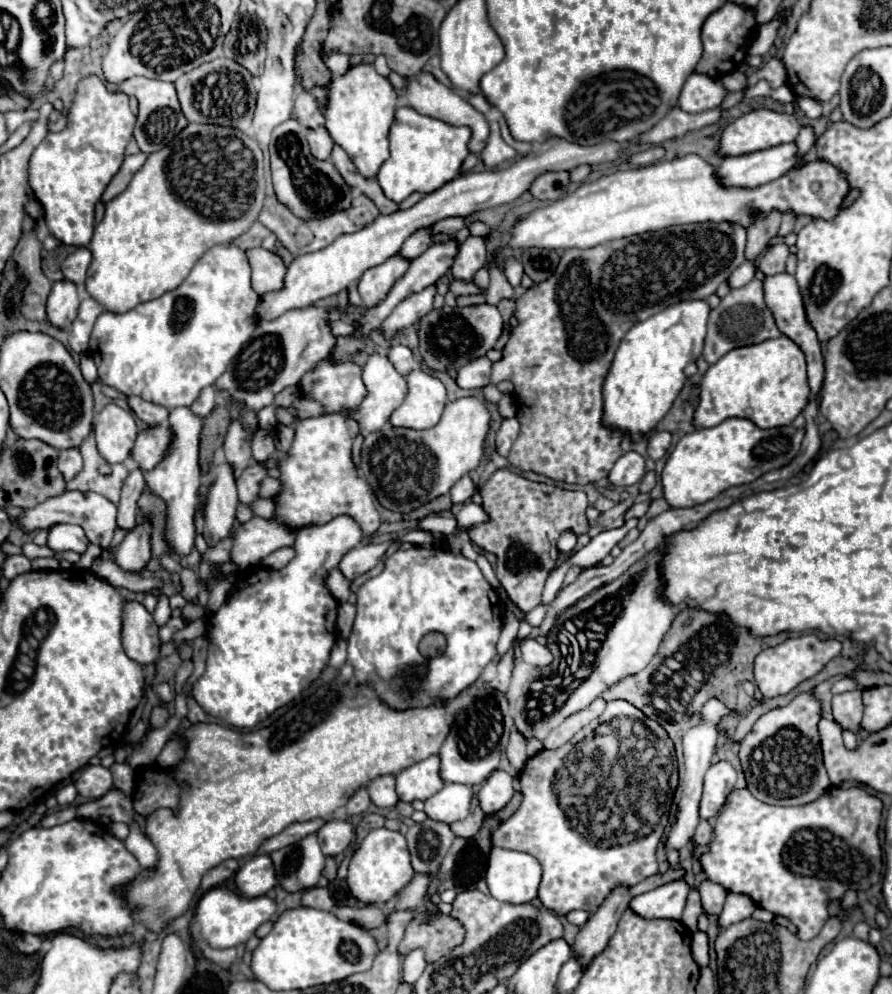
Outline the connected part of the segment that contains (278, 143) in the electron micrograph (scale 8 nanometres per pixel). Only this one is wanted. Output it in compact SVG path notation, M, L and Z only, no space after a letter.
M291 118L273 130L269 152L277 200L285 204L295 216L301 216L301 220L315 220L349 208L351 188L329 160L317 160L309 152L305 128L297 120Z

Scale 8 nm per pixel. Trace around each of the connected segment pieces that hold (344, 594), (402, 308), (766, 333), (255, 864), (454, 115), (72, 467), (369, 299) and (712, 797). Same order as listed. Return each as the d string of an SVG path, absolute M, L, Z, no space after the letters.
M331 570L329 576L327 576L327 580L325 580L325 584L329 586L329 590L333 592L333 596L335 596L341 604L347 602L349 594L351 594L351 580L345 578L341 570Z
M433 284L433 286L429 286L429 288L421 290L421 292L405 298L403 302L399 302L395 306L395 310L385 318L385 322L381 326L383 334L391 338L391 336L395 336L397 330L403 330L407 326L417 324L427 312L431 312L435 294L437 294L437 288Z
M751 280L749 284L731 290L725 298L721 298L721 304L711 310L709 324L707 324L707 336L705 336L705 348L703 358L707 364L715 364L721 356L731 352L739 346L751 346L765 342L769 338L781 336L781 330L777 328L773 314L769 312L765 298L763 298L763 282Z
M255 854L251 860L245 862L235 874L235 886L245 898L257 898L267 894L275 886L275 872L273 872L273 862L267 854Z
M419 72L417 76L411 76L407 78L407 84L403 88L403 96L407 100L407 106L409 108L417 108L417 112L425 114L425 116L433 116L437 120L445 120L447 124L459 124L459 126L469 126L473 130L473 136L471 136L471 142L469 142L469 148L473 152L479 152L483 150L485 146L485 140L489 136L489 124L485 120L485 116L481 112L477 112L463 96L459 96L455 90L443 86L441 82L435 80L433 74L429 72Z
M67 448L59 452L59 470L63 472L65 480L71 480L75 474L79 474L83 468L83 460L79 454L79 448Z
M399 254L391 256L387 262L369 268L361 278L359 278L359 294L361 294L361 304L363 308L373 308L393 288L393 284L407 272L409 262L403 260Z
M729 762L713 764L705 774L699 816L706 821L713 820L723 808L729 792L735 788L735 782L737 782L737 772Z

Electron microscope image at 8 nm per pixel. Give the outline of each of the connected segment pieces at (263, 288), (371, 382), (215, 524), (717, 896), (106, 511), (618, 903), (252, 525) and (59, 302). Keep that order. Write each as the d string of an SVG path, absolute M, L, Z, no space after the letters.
M259 246L259 248L247 250L247 258L251 264L251 284L259 296L263 296L265 292L275 292L283 288L287 266L275 252Z
M369 356L363 366L363 382L369 390L367 398L359 406L361 432L369 434L389 424L389 416L399 408L407 396L405 378L383 356Z
M227 462L213 466L213 484L207 492L205 502L205 530L203 536L207 544L215 544L227 538L235 524L235 508L239 504L233 468Z
M705 880L705 882L701 882L699 892L701 892L701 902L703 902L703 908L707 914L719 914L723 910L723 904L727 898L725 888L721 888L719 884L715 884L711 880Z
M65 492L61 496L53 496L45 502L37 504L37 508L21 510L21 514L17 518L17 526L25 532L35 532L35 530L41 530L41 528L49 528L51 524L63 524L63 522L77 524L85 530L87 538L93 544L99 544L101 548L109 548L113 532L117 528L115 516L117 516L117 506L97 492Z
M619 886L605 898L601 908L589 916L587 924L581 926L571 948L583 970L605 950L605 946L607 946L609 938L613 936L613 932L617 930L617 922L619 922L621 914L625 912L625 908L629 906L629 902L631 902L629 888Z
M253 516L249 522L241 524L231 538L231 560L239 568L247 568L283 546L293 546L295 532L273 520Z
M71 280L53 282L49 300L47 300L47 318L53 326L69 328L77 316L79 296L77 286Z

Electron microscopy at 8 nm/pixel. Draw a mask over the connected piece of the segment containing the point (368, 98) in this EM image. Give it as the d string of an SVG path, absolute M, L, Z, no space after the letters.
M355 66L349 68L345 76L333 76L327 90L327 108L325 108L325 128L329 130L335 144L339 144L353 160L361 176L375 178L381 164L389 158L389 128L393 124L399 92L393 90L387 78L379 76L375 68Z

